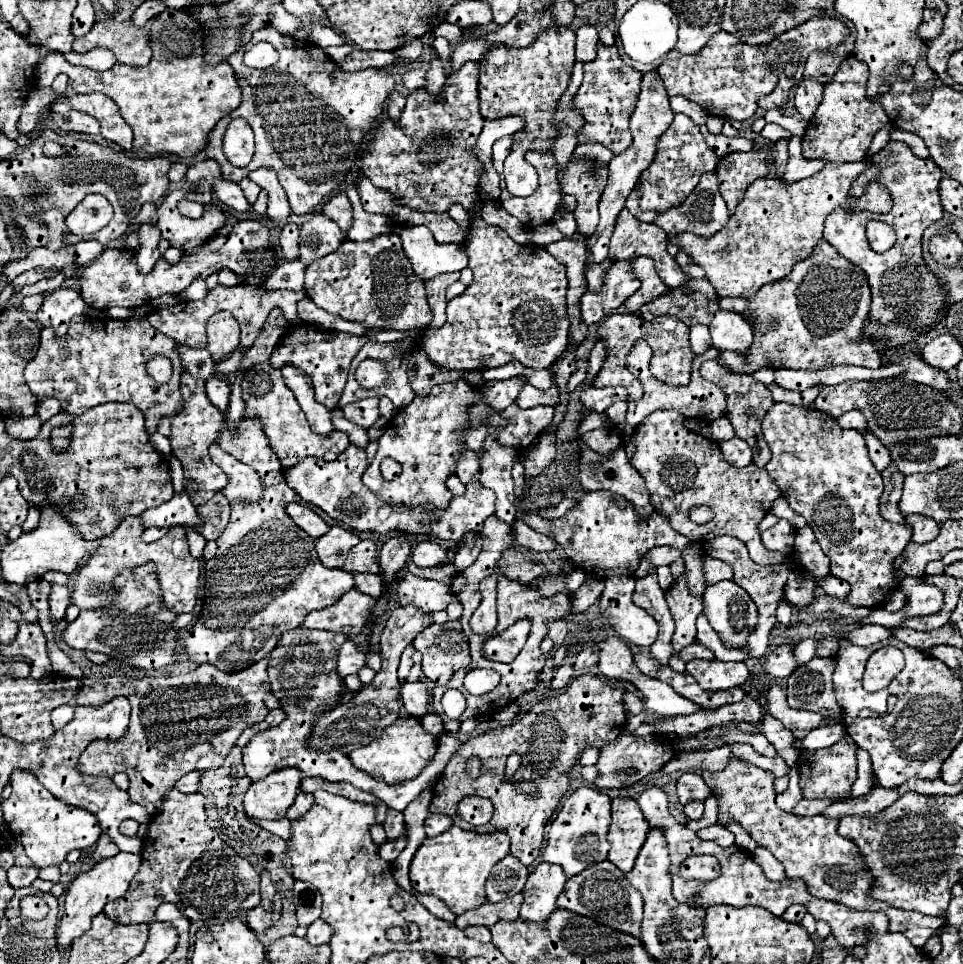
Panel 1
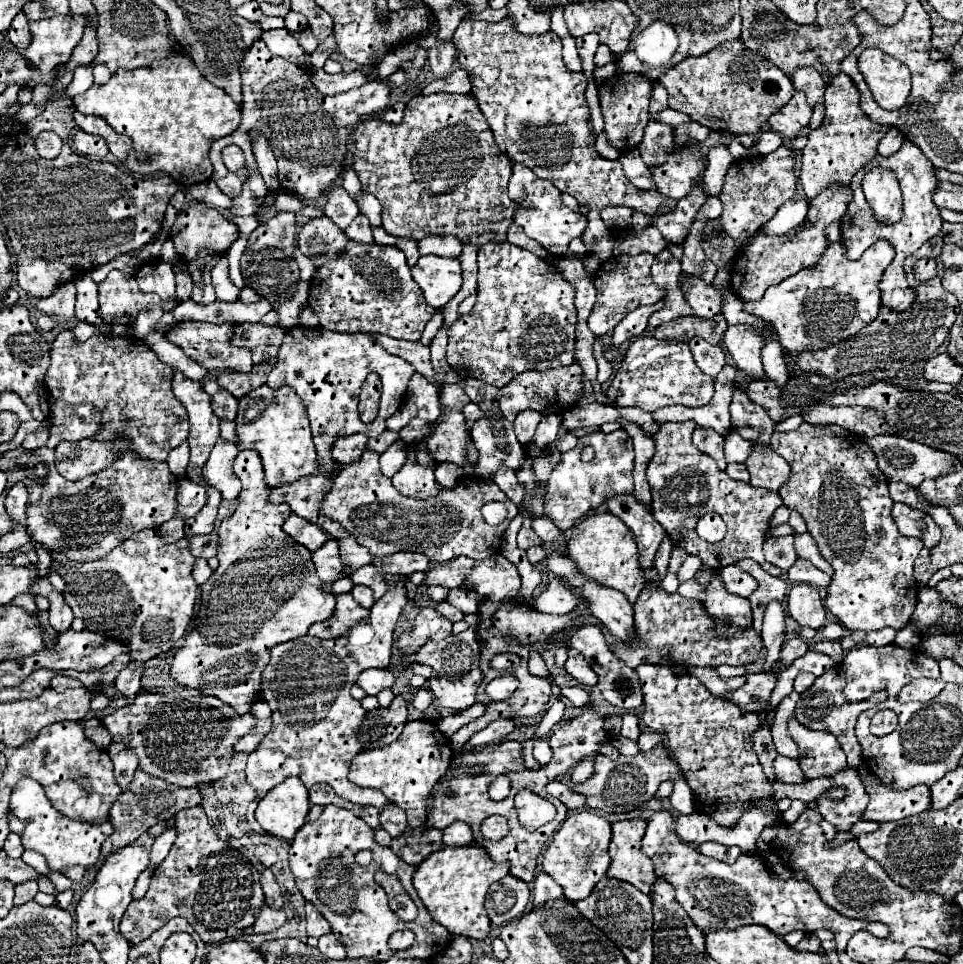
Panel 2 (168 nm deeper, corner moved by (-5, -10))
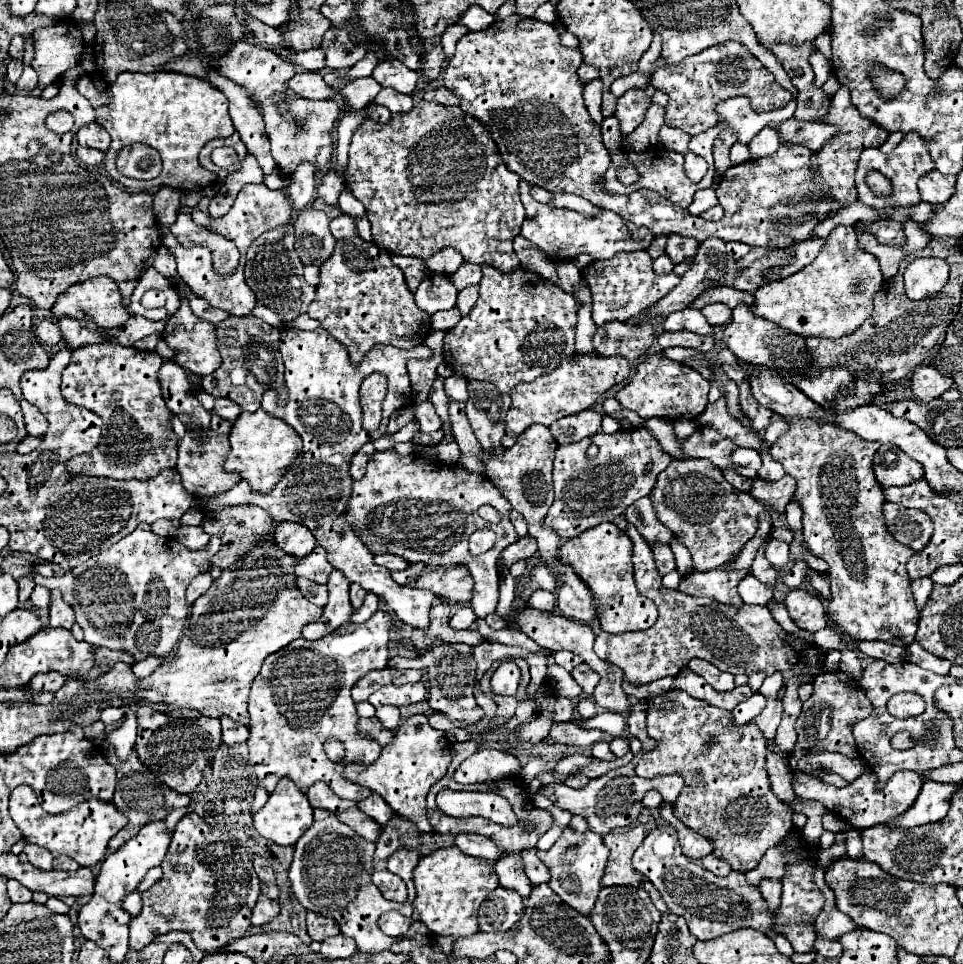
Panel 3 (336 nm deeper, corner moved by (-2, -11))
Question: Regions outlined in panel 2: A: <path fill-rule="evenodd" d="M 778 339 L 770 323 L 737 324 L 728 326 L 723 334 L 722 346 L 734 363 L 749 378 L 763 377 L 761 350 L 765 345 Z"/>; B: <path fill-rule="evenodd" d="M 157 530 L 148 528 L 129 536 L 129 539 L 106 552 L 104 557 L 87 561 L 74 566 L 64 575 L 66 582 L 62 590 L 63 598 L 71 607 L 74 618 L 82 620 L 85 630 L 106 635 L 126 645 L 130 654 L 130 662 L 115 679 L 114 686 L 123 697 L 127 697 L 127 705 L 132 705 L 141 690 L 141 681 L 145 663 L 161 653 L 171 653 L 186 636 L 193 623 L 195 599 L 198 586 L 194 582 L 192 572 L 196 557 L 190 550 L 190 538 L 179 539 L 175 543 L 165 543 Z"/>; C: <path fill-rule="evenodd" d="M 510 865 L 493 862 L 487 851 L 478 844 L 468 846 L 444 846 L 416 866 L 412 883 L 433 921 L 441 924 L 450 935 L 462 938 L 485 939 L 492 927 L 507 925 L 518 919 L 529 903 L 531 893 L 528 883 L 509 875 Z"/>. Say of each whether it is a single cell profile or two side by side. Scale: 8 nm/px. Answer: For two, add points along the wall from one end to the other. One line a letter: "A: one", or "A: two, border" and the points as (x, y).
A: one
B: one
C: two, border (508, 874), (505, 874), (488, 887), (483, 901), (483, 908), (492, 926)

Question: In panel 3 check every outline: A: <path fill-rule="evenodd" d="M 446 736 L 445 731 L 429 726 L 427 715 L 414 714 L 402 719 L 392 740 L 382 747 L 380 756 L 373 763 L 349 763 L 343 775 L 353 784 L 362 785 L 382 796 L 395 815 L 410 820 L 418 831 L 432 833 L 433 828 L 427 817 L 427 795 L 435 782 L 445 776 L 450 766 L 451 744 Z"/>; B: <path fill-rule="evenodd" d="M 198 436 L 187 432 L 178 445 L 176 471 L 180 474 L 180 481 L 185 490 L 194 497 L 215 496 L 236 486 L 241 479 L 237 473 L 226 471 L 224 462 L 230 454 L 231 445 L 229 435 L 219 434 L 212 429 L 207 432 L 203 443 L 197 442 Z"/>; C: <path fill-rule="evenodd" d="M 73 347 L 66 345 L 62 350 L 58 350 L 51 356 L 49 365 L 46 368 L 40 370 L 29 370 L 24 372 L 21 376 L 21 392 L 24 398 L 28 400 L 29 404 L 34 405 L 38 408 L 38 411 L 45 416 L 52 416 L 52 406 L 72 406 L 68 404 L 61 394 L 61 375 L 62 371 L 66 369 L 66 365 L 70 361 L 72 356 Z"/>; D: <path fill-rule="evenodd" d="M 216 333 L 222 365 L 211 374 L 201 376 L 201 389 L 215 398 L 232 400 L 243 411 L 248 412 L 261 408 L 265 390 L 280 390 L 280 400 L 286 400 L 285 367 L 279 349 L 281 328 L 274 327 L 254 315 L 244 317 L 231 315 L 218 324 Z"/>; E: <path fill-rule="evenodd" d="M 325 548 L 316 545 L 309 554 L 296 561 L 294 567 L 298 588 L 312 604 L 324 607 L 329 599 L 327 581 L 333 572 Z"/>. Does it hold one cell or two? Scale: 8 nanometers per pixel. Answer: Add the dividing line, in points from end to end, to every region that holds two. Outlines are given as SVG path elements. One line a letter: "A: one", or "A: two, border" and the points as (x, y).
A: one
B: one
C: one
D: one
E: two, border (297, 577), (305, 577), (311, 581), (326, 585)

